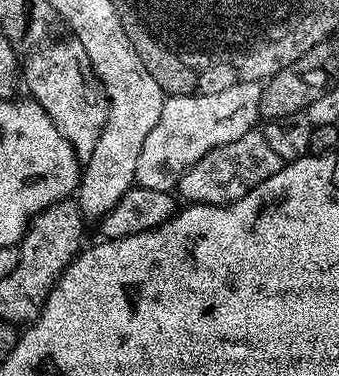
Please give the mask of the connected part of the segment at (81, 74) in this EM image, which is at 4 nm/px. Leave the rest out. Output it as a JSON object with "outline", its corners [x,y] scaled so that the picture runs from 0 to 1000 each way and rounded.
{"outline":[[[198,93],[189,109],[150,104],[91,152],[80,176],[65,176],[62,215],[80,223],[88,255],[136,295],[180,359],[204,370],[215,402],[236,431],[251,434],[274,412],[274,391],[286,391],[286,370],[298,370],[298,348],[310,348],[310,327],[322,306],[322,274],[304,239],[304,223],[286,210],[274,178],[263,168],[263,146],[251,146],[251,125],[224,109],[218,96]]]}

